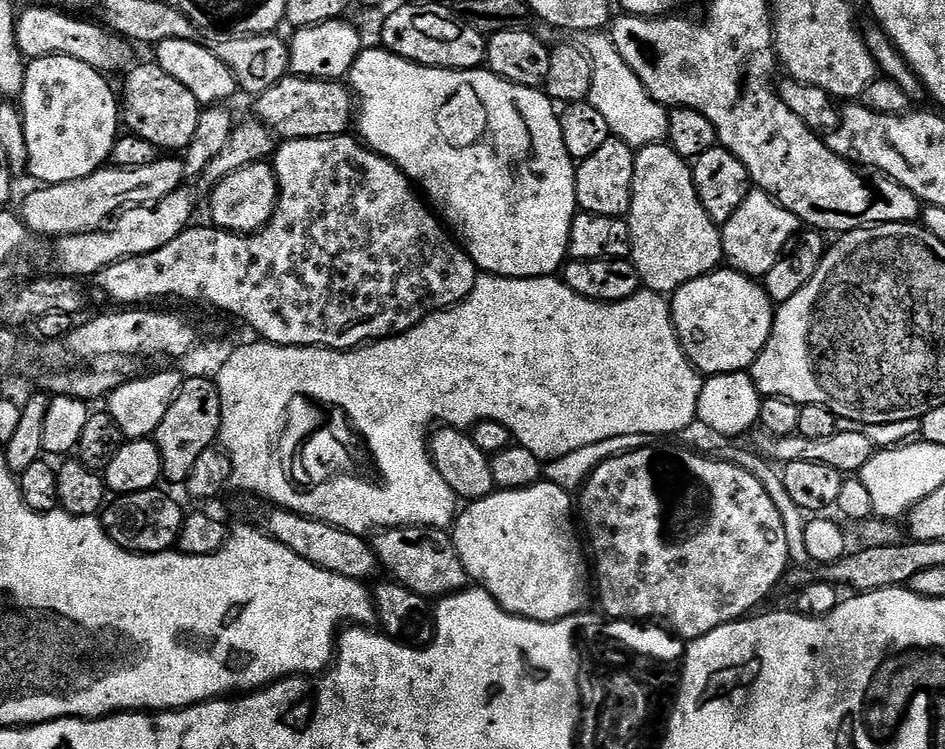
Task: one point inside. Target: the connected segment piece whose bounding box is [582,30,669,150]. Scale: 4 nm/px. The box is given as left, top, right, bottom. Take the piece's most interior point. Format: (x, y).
(634, 117)

